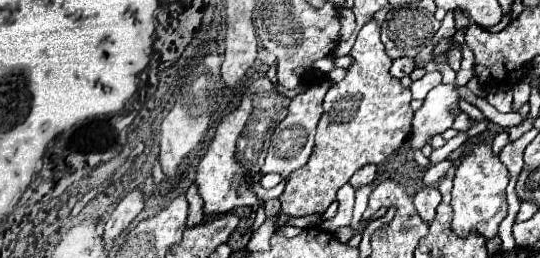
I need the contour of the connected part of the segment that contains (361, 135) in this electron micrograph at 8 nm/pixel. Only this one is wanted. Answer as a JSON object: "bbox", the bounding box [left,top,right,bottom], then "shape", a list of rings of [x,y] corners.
{"bbox":[280,19,414,217],"shape":[[[370,19],[358,33],[350,51],[352,65],[346,77],[334,85],[324,97],[324,113],[316,129],[316,147],[308,163],[294,171],[280,195],[282,213],[292,217],[324,213],[336,201],[336,191],[350,181],[350,177],[368,163],[382,163],[388,155],[398,151],[410,135],[414,111],[410,109],[410,89],[390,77],[392,59],[386,55],[380,38],[380,25]]]}

